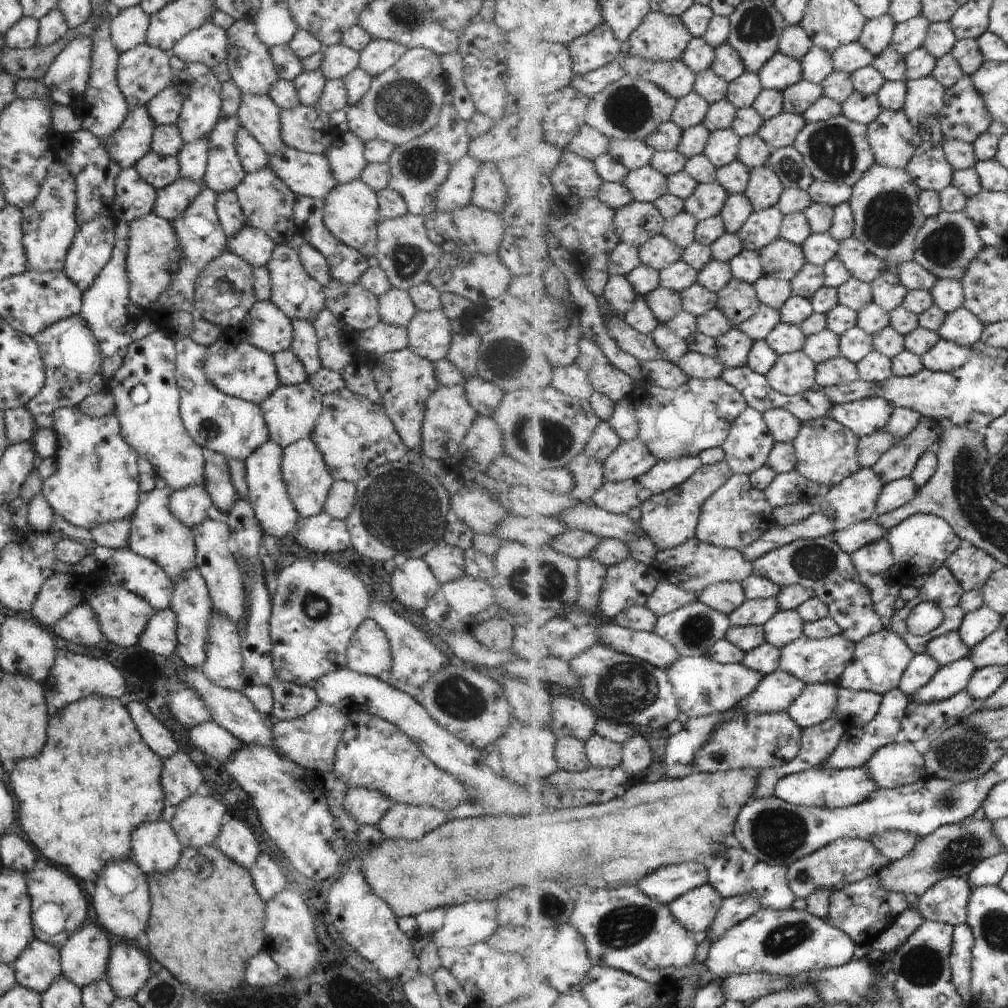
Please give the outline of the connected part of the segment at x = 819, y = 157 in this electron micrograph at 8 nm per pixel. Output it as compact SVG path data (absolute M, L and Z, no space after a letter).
M841 115L823 122L810 122L804 131L800 132L799 140L796 140L794 146L805 157L815 179L855 188L877 164L869 140L869 131L868 124L855 122L848 116Z

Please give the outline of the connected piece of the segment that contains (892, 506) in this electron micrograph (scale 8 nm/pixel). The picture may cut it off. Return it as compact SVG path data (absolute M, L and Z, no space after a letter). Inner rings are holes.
M913 476L886 485L878 502L877 515L899 510L902 506L910 504L920 492L922 492L922 487L918 486Z

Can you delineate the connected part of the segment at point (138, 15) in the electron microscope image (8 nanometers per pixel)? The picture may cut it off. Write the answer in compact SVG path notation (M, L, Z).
M138 6L120 10L108 22L112 46L122 53L145 43L149 25L149 15Z

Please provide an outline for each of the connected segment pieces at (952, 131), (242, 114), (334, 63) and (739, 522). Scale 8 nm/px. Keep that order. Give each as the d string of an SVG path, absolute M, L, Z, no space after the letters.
M964 76L959 84L948 89L941 119L941 128L947 139L974 144L995 123L987 98L976 88L972 76Z
M242 94L238 108L239 124L264 148L268 156L280 154L287 145L282 140L280 108L268 94Z
M342 44L323 49L320 71L327 80L342 79L359 67L359 53Z
M733 474L732 479L704 504L697 538L723 548L744 551L763 539L775 526L775 510L767 493L756 488L750 475Z

